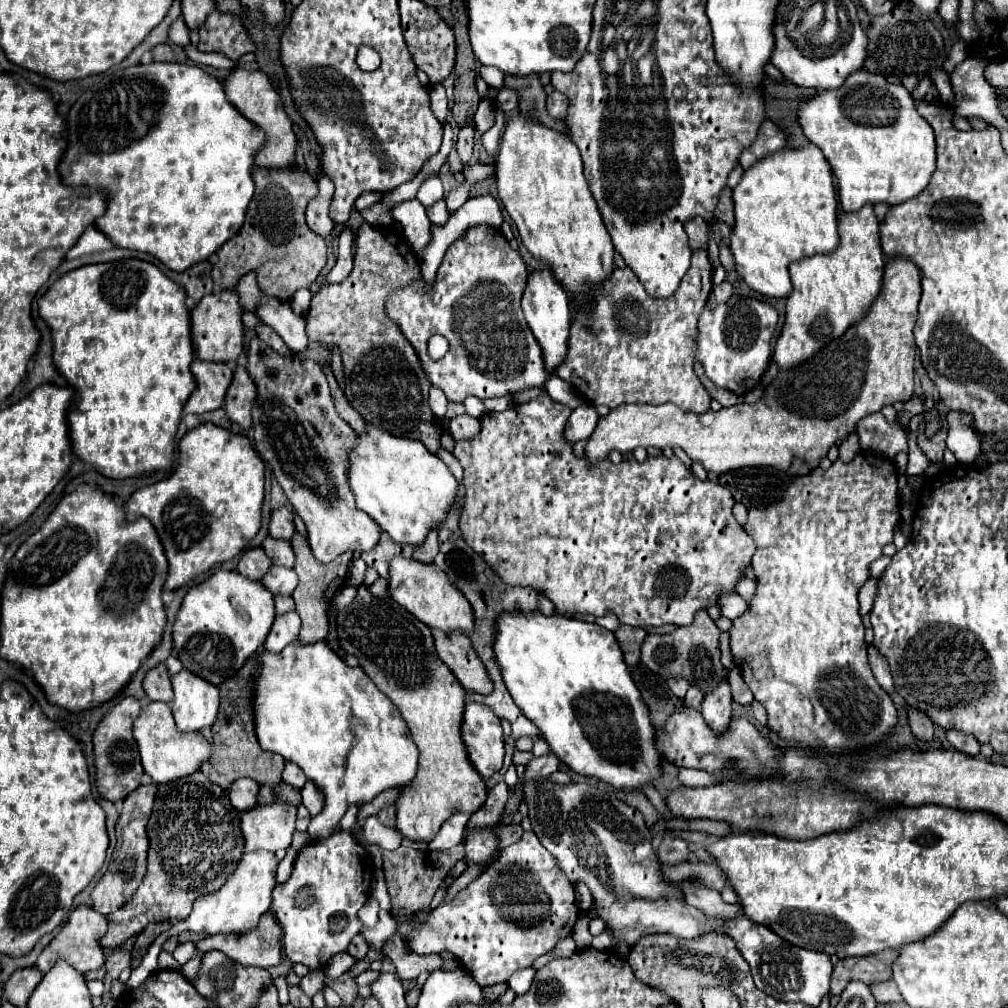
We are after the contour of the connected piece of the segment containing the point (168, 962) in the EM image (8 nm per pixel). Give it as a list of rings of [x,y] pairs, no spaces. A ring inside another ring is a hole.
[[[162,950],[158,957],[158,969],[167,968],[180,970],[181,965],[174,959],[171,953]]]

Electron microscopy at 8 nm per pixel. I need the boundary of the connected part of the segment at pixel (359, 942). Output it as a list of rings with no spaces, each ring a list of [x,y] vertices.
[[[360,933],[352,939],[352,943],[350,943],[347,952],[350,953],[352,957],[356,957],[356,961],[360,961],[362,957],[366,957],[366,953],[368,953],[368,945],[364,943],[364,939],[362,939]]]

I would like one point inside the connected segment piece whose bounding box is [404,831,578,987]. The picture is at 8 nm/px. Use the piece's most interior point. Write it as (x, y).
(521, 906)

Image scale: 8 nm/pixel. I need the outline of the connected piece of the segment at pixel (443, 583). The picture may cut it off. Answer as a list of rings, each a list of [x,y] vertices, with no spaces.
[[[396,555],[390,559],[388,575],[390,597],[406,607],[422,623],[426,623],[428,627],[438,627],[442,631],[472,631],[474,615],[470,611],[470,603],[462,599],[462,593],[446,579],[444,571],[438,571],[438,567],[434,567],[434,563],[422,563],[412,557]]]

